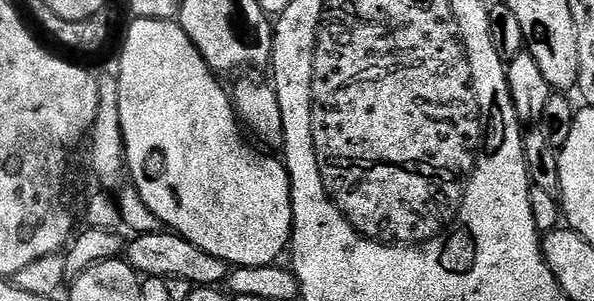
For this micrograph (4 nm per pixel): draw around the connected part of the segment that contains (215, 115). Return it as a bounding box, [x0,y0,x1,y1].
[119,17,293,267]

